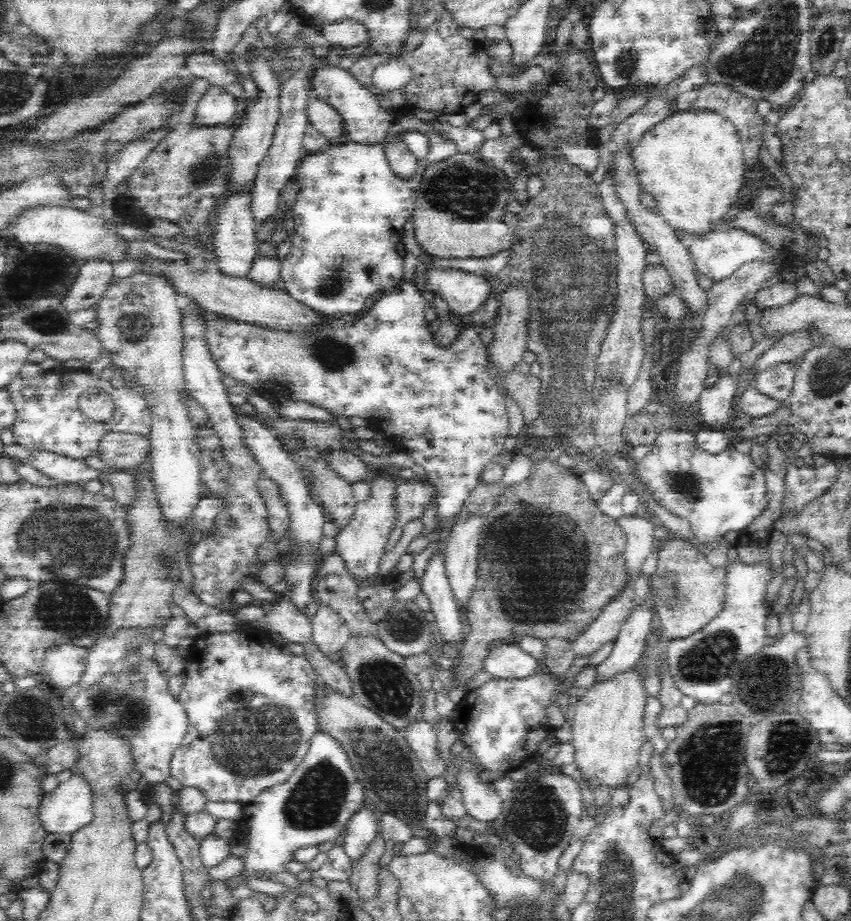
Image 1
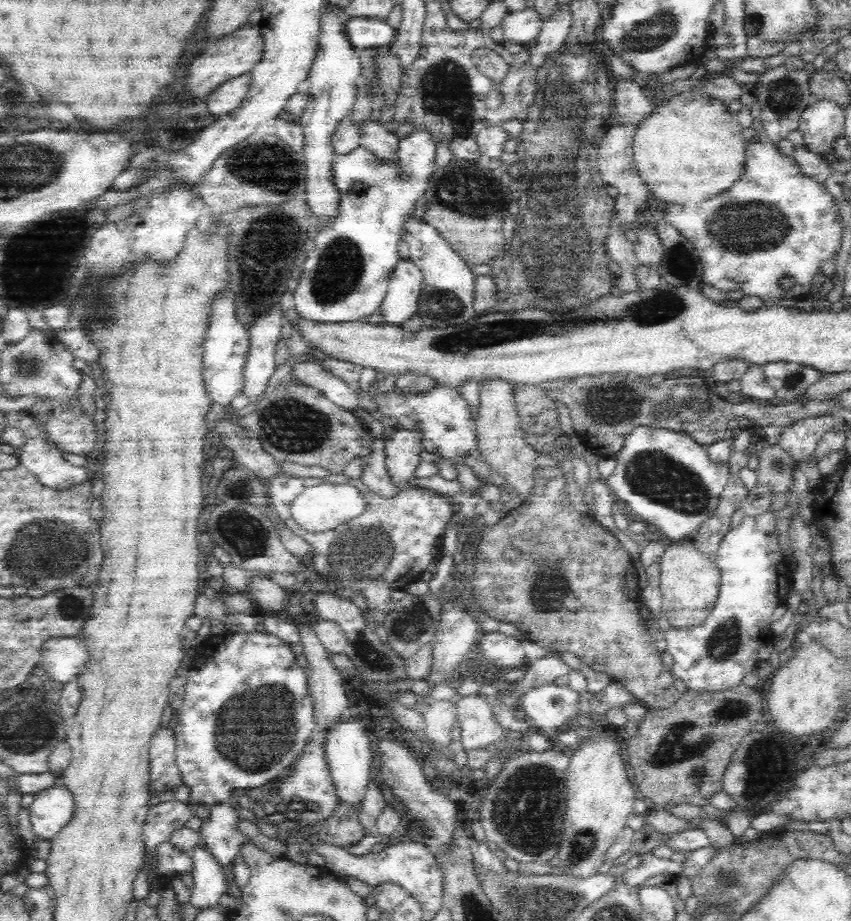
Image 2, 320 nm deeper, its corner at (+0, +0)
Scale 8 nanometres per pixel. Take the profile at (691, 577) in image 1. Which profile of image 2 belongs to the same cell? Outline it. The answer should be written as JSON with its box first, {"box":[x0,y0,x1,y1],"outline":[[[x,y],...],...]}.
{"box":[659,544,720,628],"outline":[[[666,544],[660,560],[659,576],[662,611],[674,628],[688,628],[700,624],[711,612],[719,595],[720,572],[716,564],[700,552],[694,544]]]}

